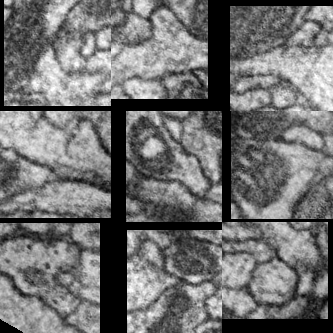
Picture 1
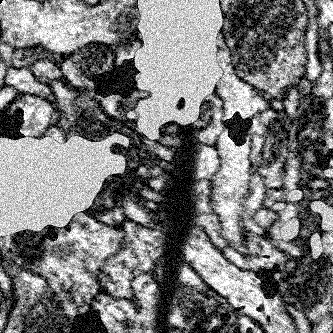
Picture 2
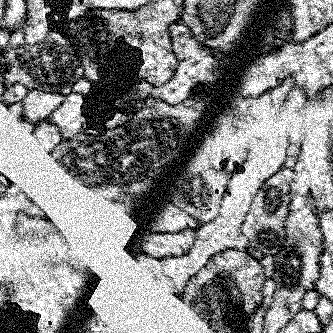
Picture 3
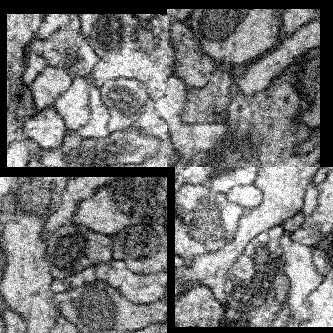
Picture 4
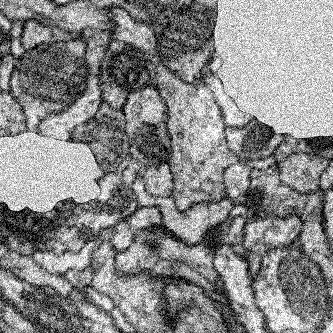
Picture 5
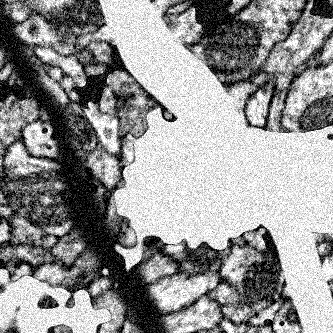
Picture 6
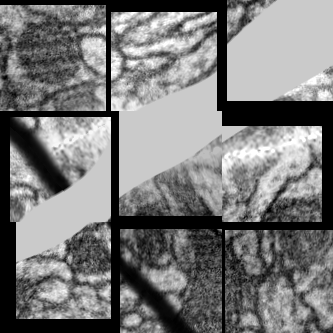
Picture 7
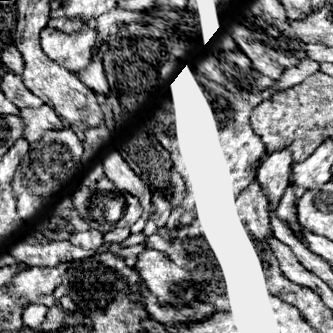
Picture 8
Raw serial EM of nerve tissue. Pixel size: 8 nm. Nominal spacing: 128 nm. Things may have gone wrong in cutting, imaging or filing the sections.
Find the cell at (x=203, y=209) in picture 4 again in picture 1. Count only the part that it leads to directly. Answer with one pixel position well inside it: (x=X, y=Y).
(x=217, y=120)

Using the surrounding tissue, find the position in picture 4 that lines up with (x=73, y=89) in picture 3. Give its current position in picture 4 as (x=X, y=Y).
(x=82, y=78)

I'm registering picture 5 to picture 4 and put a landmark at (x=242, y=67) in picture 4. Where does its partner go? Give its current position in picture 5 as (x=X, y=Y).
(x=251, y=283)

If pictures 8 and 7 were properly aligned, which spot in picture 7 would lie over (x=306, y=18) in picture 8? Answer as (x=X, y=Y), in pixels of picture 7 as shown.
(x=64, y=282)

